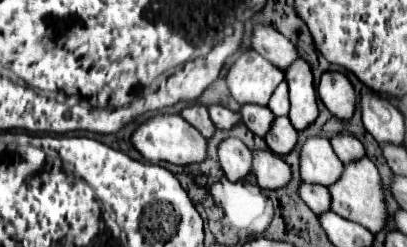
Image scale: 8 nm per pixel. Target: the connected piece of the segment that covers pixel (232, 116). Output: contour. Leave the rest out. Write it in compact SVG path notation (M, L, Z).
M210 105L208 111L210 111L212 123L218 129L230 129L240 121L240 113L234 113L234 111L230 111L230 109L222 107L222 105Z

